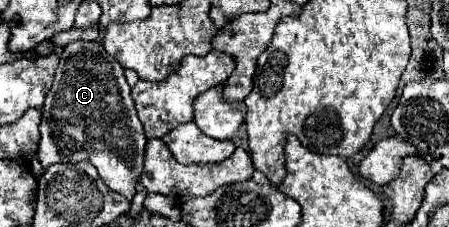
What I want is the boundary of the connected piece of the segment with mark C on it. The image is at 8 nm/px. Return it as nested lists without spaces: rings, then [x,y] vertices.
[[[74,41],[66,45],[60,55],[60,63],[56,69],[54,85],[46,95],[42,107],[42,123],[40,123],[40,145],[38,145],[38,159],[46,169],[52,163],[80,163],[90,161],[96,169],[100,179],[106,183],[108,189],[124,195],[128,201],[134,199],[140,175],[144,169],[144,153],[146,153],[146,133],[142,123],[136,115],[134,101],[130,97],[130,85],[126,83],[124,69],[110,57],[104,47],[96,41]]]

